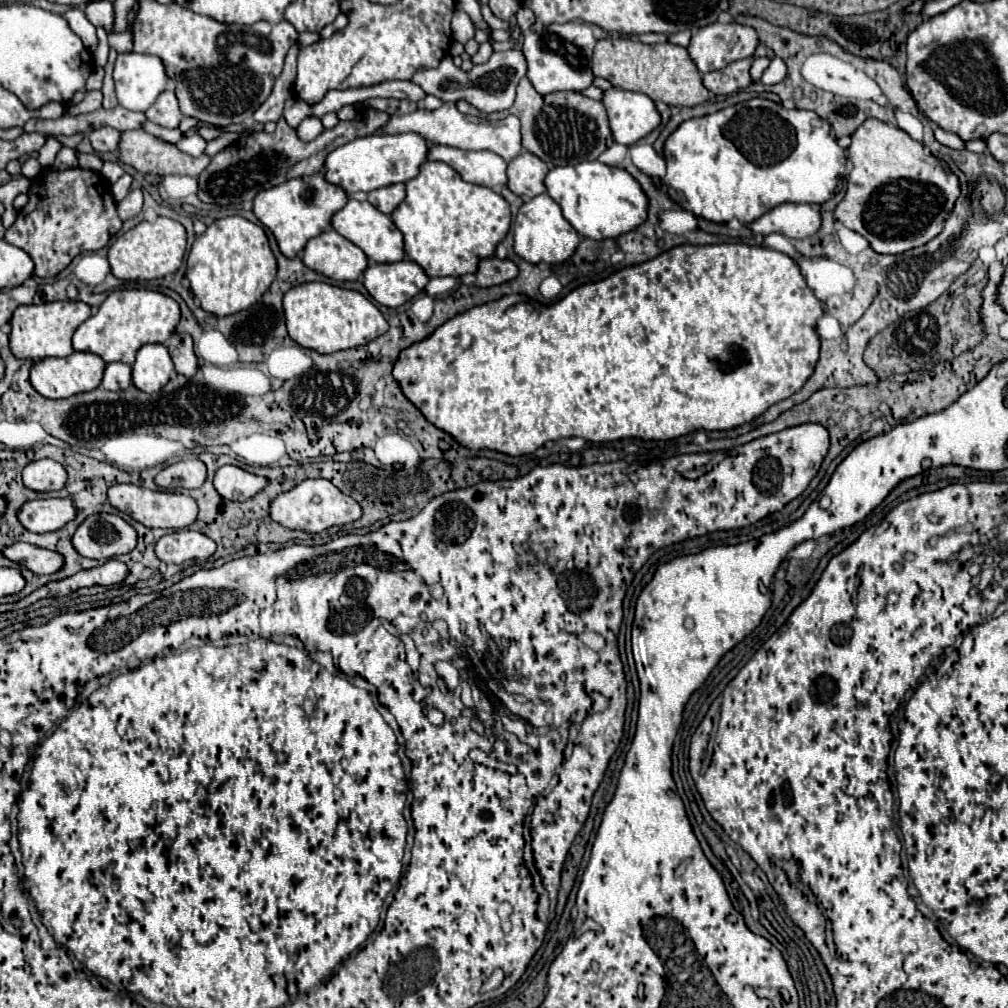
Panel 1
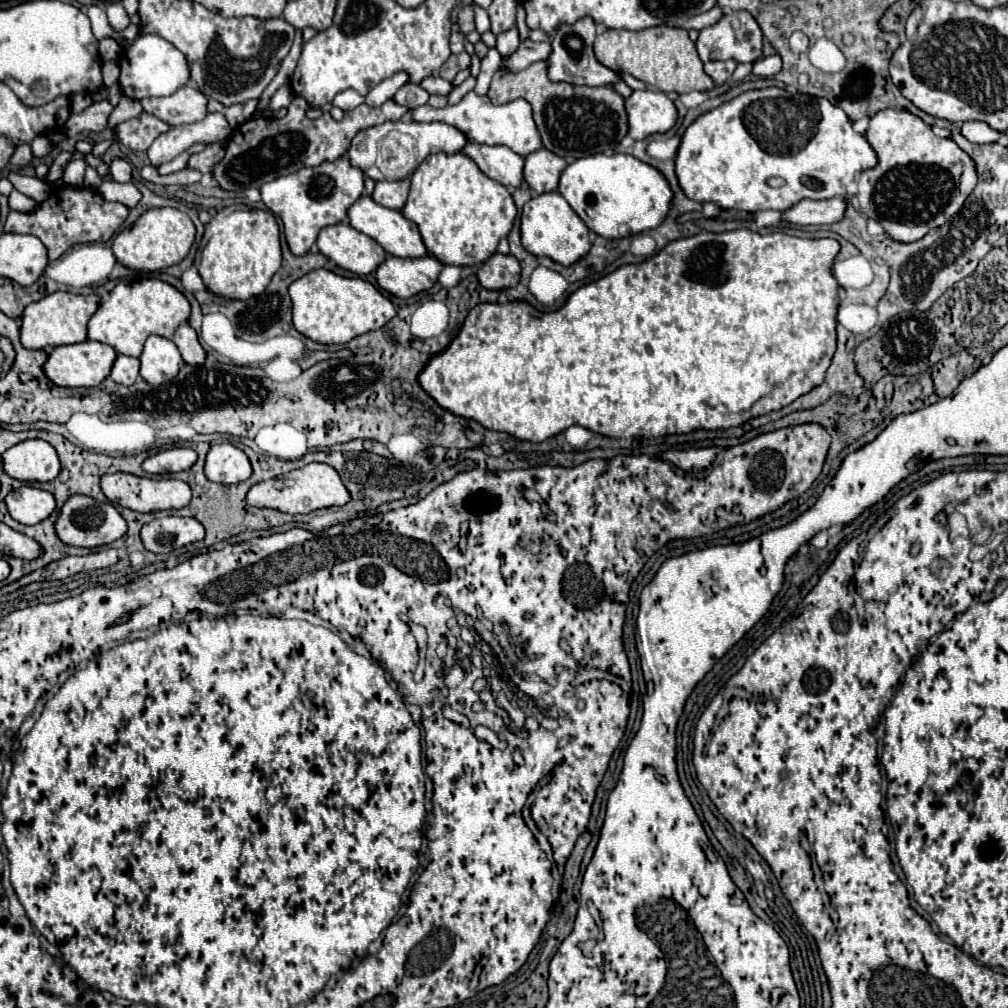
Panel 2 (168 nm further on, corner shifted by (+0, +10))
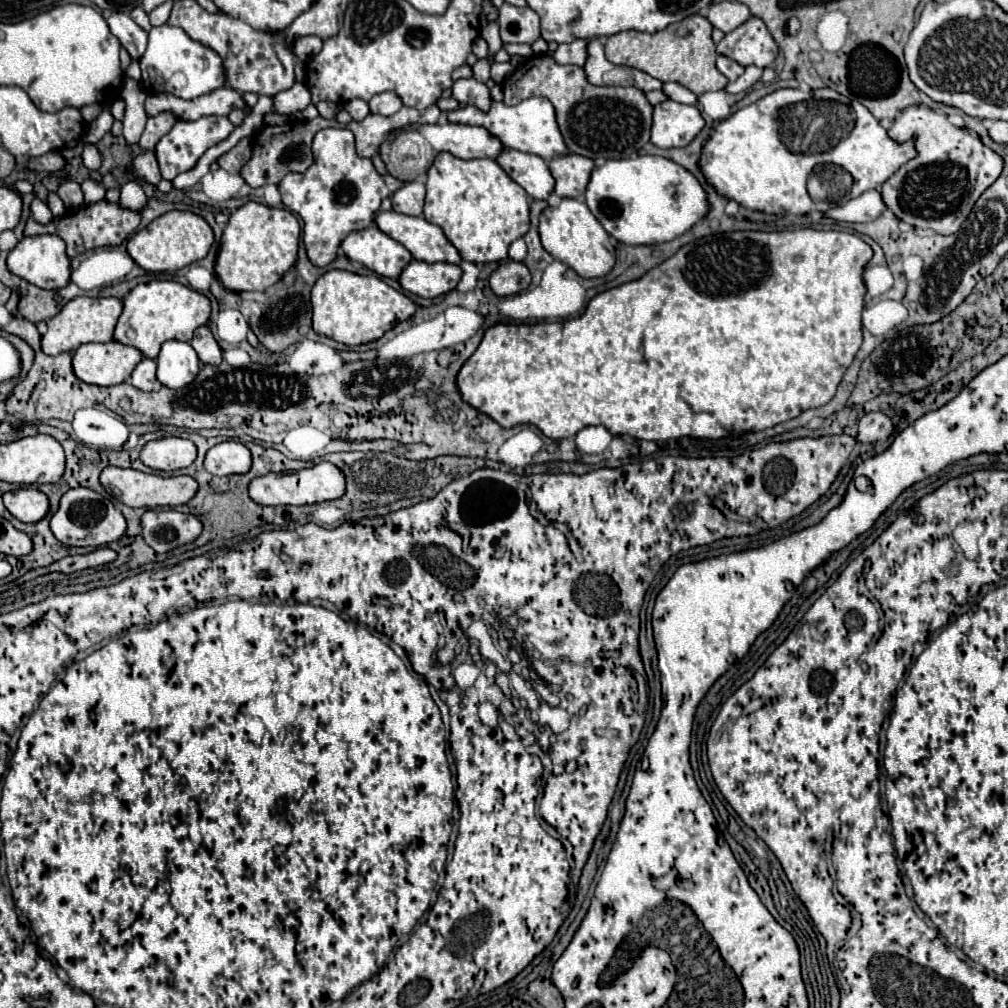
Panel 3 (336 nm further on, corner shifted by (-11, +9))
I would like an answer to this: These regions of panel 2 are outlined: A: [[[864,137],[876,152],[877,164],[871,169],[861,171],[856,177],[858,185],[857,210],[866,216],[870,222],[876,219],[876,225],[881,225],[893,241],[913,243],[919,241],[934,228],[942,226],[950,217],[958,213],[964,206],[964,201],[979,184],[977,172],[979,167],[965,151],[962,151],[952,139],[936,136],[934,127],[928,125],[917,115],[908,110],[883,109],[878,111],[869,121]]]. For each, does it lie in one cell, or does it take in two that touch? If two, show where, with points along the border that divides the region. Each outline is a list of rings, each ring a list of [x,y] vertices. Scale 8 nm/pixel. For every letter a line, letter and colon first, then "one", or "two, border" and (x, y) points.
A: one

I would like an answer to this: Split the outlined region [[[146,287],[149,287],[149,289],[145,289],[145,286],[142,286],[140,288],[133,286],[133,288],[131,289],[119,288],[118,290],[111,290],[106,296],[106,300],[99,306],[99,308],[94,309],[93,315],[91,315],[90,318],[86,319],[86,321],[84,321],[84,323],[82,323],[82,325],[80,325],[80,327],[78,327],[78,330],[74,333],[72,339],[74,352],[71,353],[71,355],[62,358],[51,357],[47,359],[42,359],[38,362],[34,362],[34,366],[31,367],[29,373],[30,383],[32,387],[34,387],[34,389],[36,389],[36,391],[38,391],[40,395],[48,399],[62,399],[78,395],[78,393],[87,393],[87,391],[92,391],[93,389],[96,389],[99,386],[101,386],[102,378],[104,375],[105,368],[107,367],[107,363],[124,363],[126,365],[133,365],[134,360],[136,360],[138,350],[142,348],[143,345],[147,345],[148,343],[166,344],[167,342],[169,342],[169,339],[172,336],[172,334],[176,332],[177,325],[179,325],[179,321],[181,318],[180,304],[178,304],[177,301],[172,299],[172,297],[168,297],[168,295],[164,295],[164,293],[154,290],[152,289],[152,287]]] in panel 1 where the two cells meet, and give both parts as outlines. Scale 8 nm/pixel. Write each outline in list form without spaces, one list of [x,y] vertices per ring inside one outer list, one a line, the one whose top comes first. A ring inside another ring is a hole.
[[[145,286],[111,290],[106,300],[94,309],[93,315],[86,319],[74,333],[72,344],[74,352],[89,352],[100,355],[106,363],[133,365],[138,350],[148,343],[166,344],[176,332],[181,318],[181,308],[177,301],[164,293]]]
[[[75,351],[68,357],[51,357],[34,362],[31,367],[29,378],[30,383],[40,395],[48,399],[62,399],[87,393],[101,386],[106,361],[96,353]]]

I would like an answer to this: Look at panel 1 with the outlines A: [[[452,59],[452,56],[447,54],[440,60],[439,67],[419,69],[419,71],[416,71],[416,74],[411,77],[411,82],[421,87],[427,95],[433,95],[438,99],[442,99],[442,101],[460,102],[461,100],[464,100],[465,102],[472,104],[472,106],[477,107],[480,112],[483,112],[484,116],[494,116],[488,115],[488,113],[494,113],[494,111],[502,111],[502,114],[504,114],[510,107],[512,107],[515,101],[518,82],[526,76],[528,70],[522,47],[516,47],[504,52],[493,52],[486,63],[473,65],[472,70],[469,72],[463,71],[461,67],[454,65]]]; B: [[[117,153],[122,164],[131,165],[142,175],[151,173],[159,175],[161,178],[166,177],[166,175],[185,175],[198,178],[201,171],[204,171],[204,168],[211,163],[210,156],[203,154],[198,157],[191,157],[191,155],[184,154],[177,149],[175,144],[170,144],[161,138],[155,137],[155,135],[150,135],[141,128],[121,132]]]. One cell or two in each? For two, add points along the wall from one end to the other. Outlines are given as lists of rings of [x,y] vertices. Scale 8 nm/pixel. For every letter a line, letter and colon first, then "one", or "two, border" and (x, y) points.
A: one
B: one

